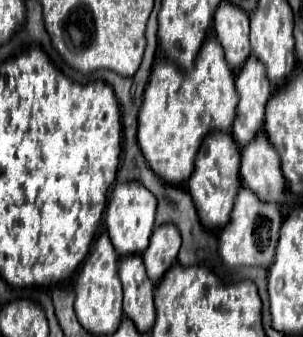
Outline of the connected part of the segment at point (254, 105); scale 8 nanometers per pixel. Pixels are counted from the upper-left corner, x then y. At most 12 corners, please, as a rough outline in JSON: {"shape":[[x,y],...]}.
{"shape":[[250,59],[236,73],[240,97],[232,123],[244,147],[264,125],[272,85],[264,63]]}

